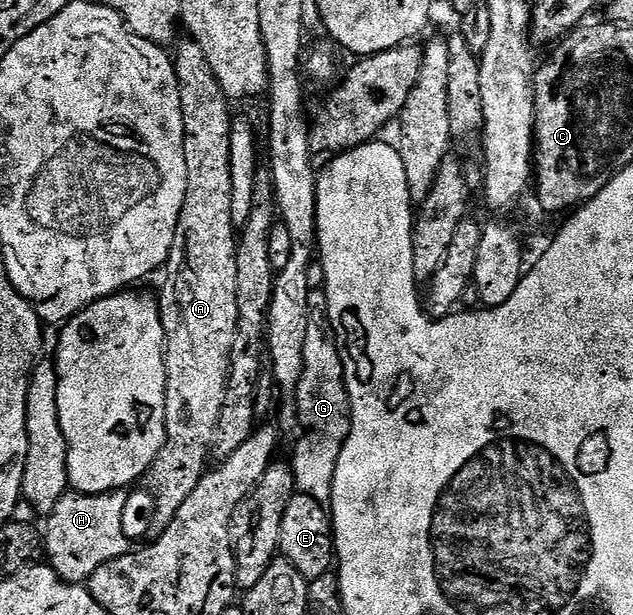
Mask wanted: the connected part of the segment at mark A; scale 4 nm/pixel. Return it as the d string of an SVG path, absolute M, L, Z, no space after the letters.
M180 40L173 49L175 77L179 80L179 110L183 113L183 164L187 166L187 187L182 194L181 215L171 254L167 256L163 290L157 293L159 314L163 324L163 340L167 355L167 394L165 395L165 431L167 438L155 462L145 474L145 482L155 496L155 514L151 525L155 531L166 529L177 515L181 503L189 499L193 487L203 478L208 468L207 457L212 448L218 416L225 403L227 379L231 372L231 348L239 322L237 303L237 228L230 215L232 206L232 180L230 179L230 129L233 120L232 106L223 96L221 87L205 59L205 51L197 42Z

